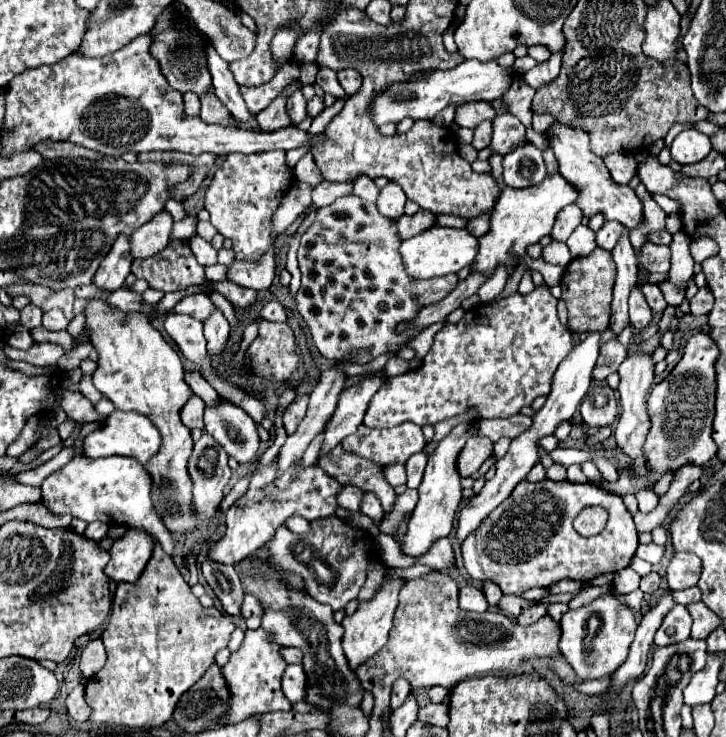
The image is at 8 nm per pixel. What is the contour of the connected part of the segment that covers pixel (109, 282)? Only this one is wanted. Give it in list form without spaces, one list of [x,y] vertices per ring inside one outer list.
[[[120,235],[114,243],[114,247],[110,249],[110,253],[104,257],[102,265],[98,267],[96,275],[94,275],[94,285],[100,291],[118,291],[126,277],[130,275],[130,265],[132,265],[132,257],[130,257],[130,237]]]

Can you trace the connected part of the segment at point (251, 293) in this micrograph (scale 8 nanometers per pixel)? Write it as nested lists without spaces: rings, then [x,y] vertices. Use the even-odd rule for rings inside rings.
[[[229,280],[212,282],[210,287],[222,294],[233,306],[246,307],[256,301],[256,290],[239,286]]]

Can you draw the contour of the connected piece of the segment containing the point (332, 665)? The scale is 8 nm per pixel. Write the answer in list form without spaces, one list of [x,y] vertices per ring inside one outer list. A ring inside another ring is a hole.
[[[244,575],[240,579],[244,591],[258,595],[258,599],[262,601],[262,623],[264,629],[274,635],[274,643],[280,647],[298,647],[304,651],[302,665],[308,675],[306,703],[318,705],[320,709],[338,709],[338,705],[360,705],[364,689],[346,665],[346,655],[342,653],[342,625],[334,621],[334,611],[330,609],[330,605],[322,605],[302,593],[292,593],[276,579],[258,581]]]

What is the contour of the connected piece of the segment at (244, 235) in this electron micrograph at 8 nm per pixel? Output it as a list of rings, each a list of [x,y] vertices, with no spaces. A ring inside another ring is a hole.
[[[280,149],[250,155],[232,153],[222,161],[206,191],[206,209],[210,213],[210,223],[218,233],[232,239],[236,259],[260,261],[272,247],[272,217],[280,207],[282,197],[290,191],[292,181],[294,177],[286,163],[286,151]]]

